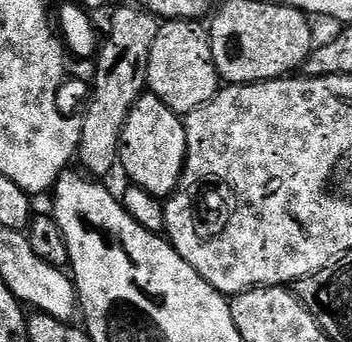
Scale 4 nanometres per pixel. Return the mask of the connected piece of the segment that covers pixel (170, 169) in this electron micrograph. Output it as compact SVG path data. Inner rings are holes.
M144 93L133 105L119 137L118 166L134 186L160 197L170 197L177 189L187 156L187 128L165 101Z

